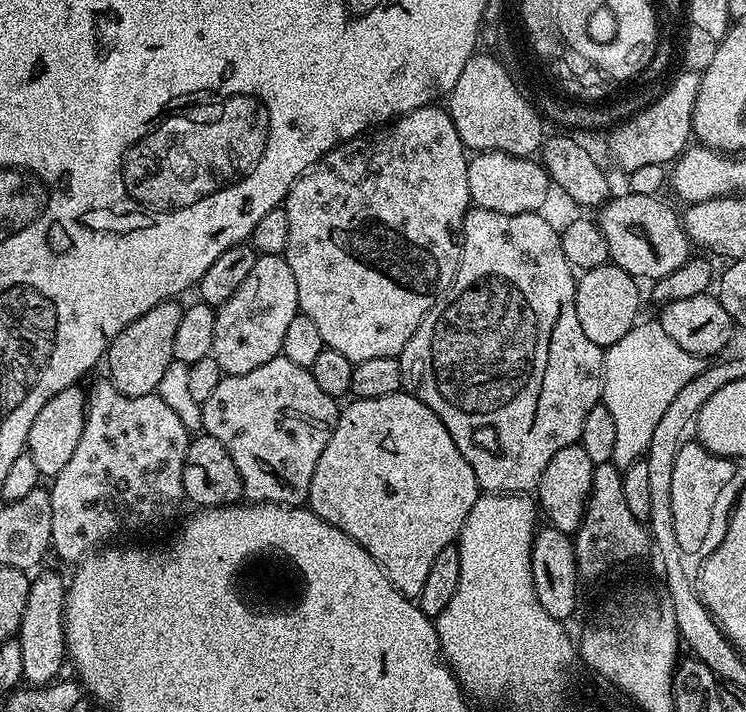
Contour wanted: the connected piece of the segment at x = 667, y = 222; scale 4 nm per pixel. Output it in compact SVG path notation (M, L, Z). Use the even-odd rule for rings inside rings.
M633 191L627 195L613 195L598 212L598 223L608 243L608 259L626 270L626 274L655 282L690 259L690 241L684 221L681 213L660 200L659 195L647 196Z

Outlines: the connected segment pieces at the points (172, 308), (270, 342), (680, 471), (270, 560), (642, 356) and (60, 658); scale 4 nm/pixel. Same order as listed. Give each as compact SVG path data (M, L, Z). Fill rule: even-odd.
M175 299L164 300L158 306L146 310L142 318L134 318L118 338L108 347L106 365L107 379L111 380L117 390L127 396L151 396L159 389L162 374L170 366L174 354L174 334L182 323L184 308Z
M257 255L242 286L216 308L211 356L218 362L221 373L246 374L262 366L262 362L281 355L282 338L286 338L286 329L299 312L298 286L283 256Z
M686 440L680 445L675 456L673 481L670 482L671 513L674 521L674 536L679 550L696 550L708 528L710 508L720 490L720 486L730 476L730 466L726 457L708 451L696 440Z
M260 548L260 552L252 552L252 556L244 556L236 572L232 572L232 592L236 592L236 600L248 608L248 612L256 612L256 616L284 616L284 612L296 612L300 604L304 604L304 592L308 592L308 572L296 564L296 556L288 556L284 548Z
M655 319L648 320L645 324L644 321L637 322L626 334L622 334L622 338L618 338L618 342L614 342L606 349L602 396L614 418L614 426L618 426L618 434L622 437L622 456L624 452L625 465L638 462L647 453L650 437L658 427L662 414L666 414L670 402L674 402L682 386L694 380L705 367L705 361L701 357L682 350L682 346L678 346L678 342L674 342L674 338L670 338L670 334L666 334L666 330L662 330L662 326Z
M37 571L31 577L26 594L26 610L22 610L18 639L22 646L24 680L32 686L51 684L61 675L60 667L66 664L64 643L64 597L66 580L56 572Z

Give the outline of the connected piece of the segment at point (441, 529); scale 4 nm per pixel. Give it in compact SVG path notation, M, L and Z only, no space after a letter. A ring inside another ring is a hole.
M401 390L394 394L386 394L386 398L353 399L351 403L339 409L334 434L330 434L330 442L326 442L326 450L322 450L322 458L318 458L318 466L314 466L314 478L310 478L307 507L312 509L313 516L322 518L330 526L342 530L350 538L354 538L358 546L365 548L400 593L409 598L418 598L422 594L422 586L426 583L426 578L430 575L430 566L434 563L434 558L438 558L441 550L453 547L457 543L462 526L474 506L476 497L481 495L482 489L474 478L474 470L470 462L466 462L466 458L462 458L462 450L454 446L454 438L450 438L450 430L446 430L438 414L434 414L430 406L418 402L418 398Z

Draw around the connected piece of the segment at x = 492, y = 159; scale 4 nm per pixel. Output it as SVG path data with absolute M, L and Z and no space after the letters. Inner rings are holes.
M502 151L475 153L468 162L467 181L472 204L495 213L537 212L547 202L552 183L543 165L529 157L506 155Z

